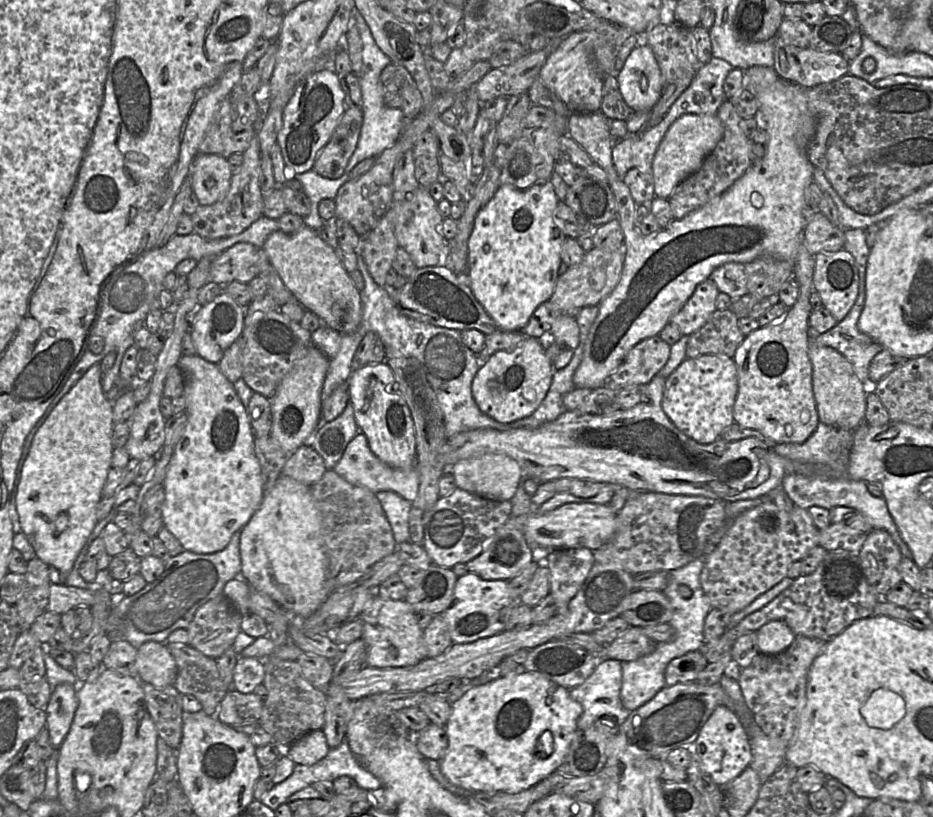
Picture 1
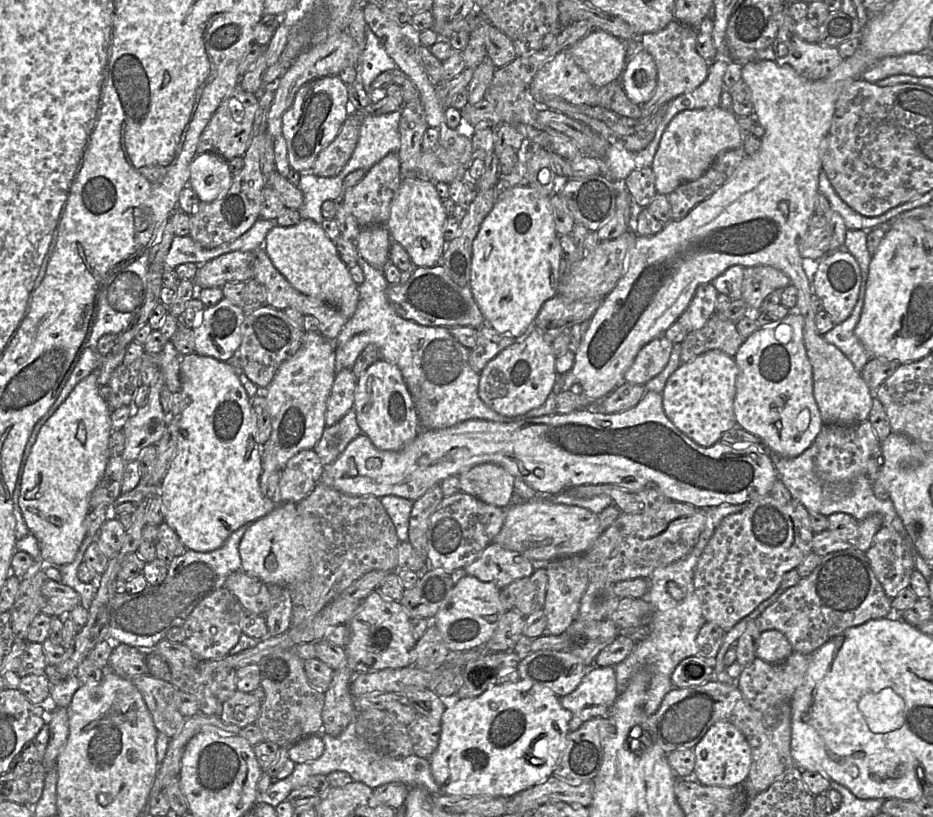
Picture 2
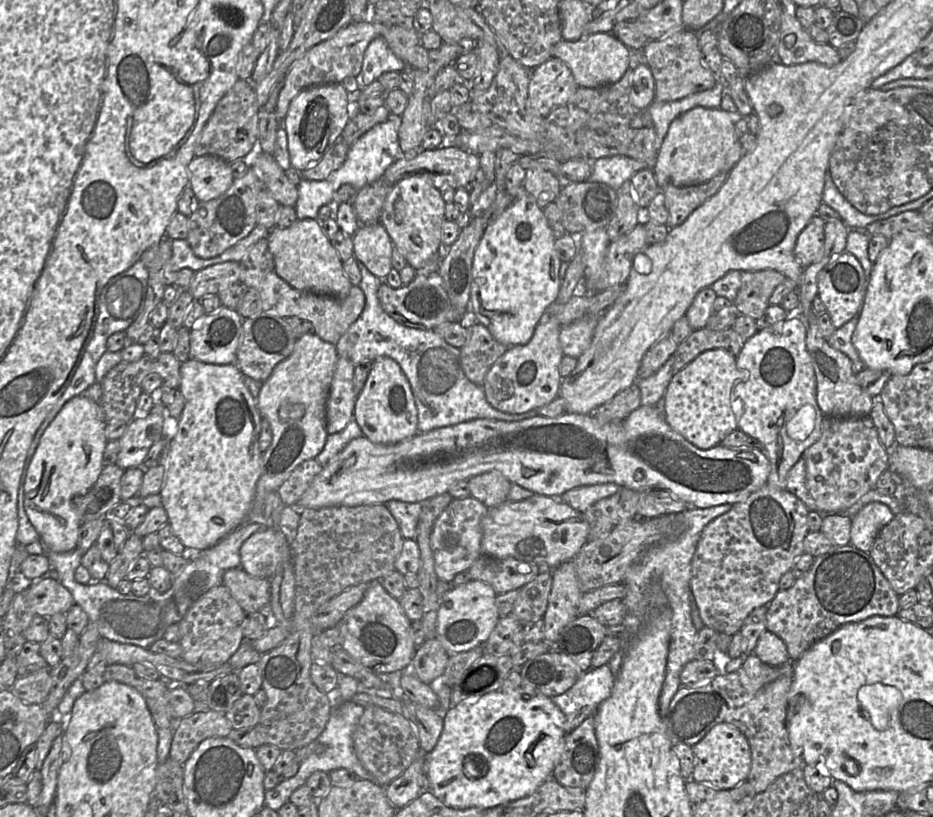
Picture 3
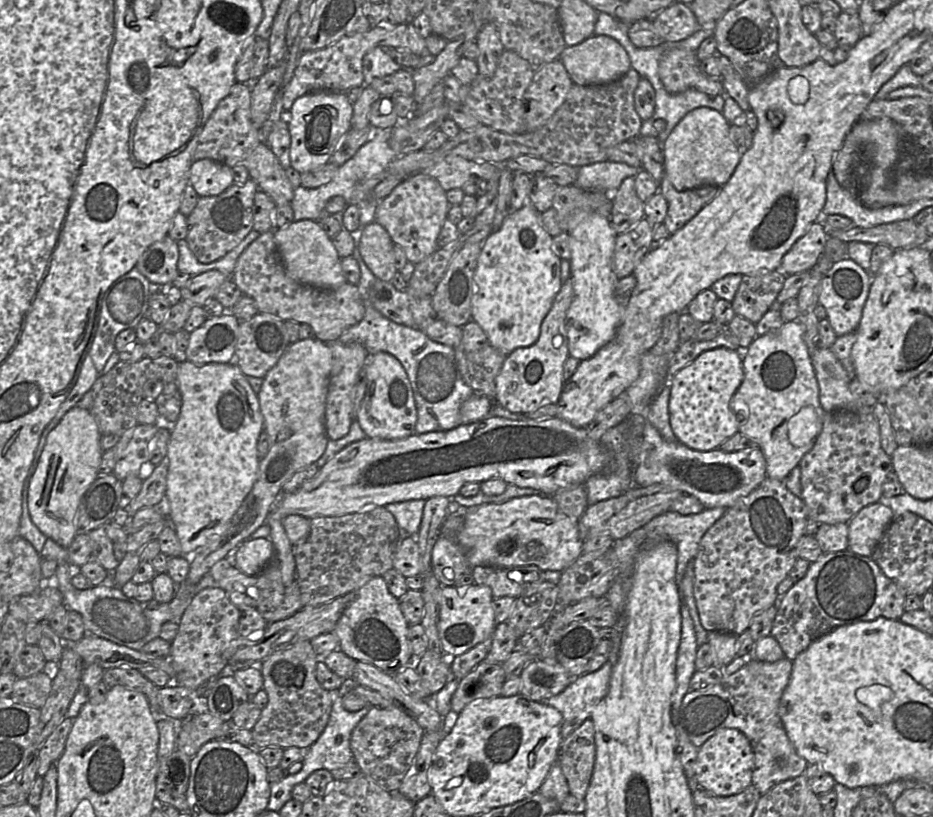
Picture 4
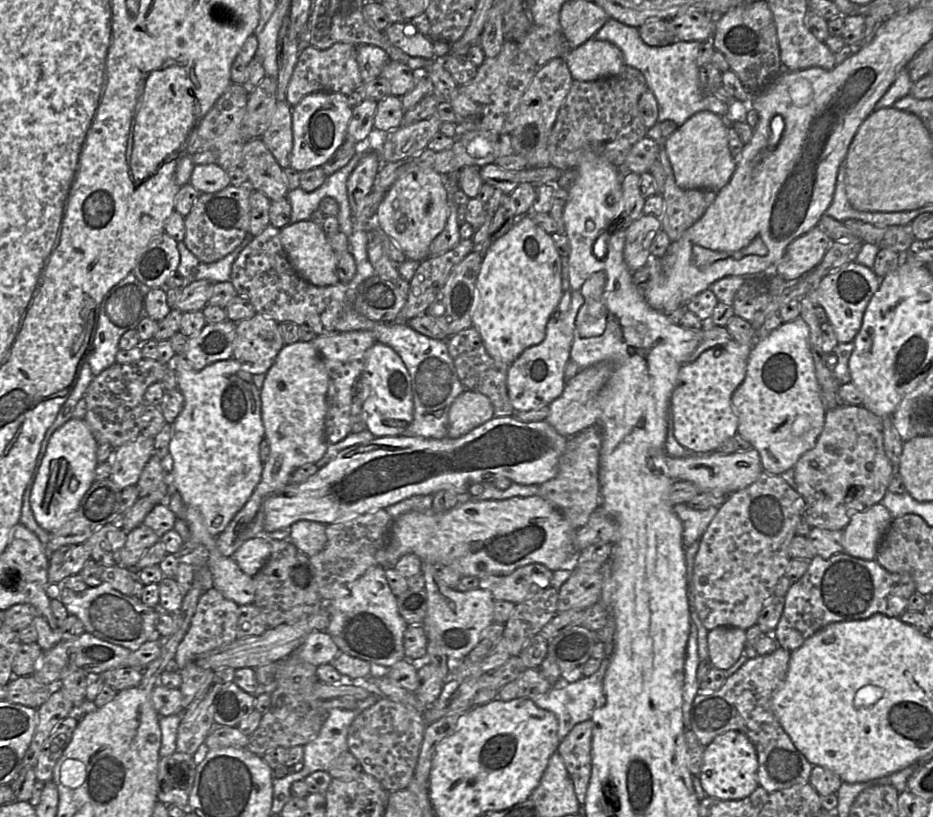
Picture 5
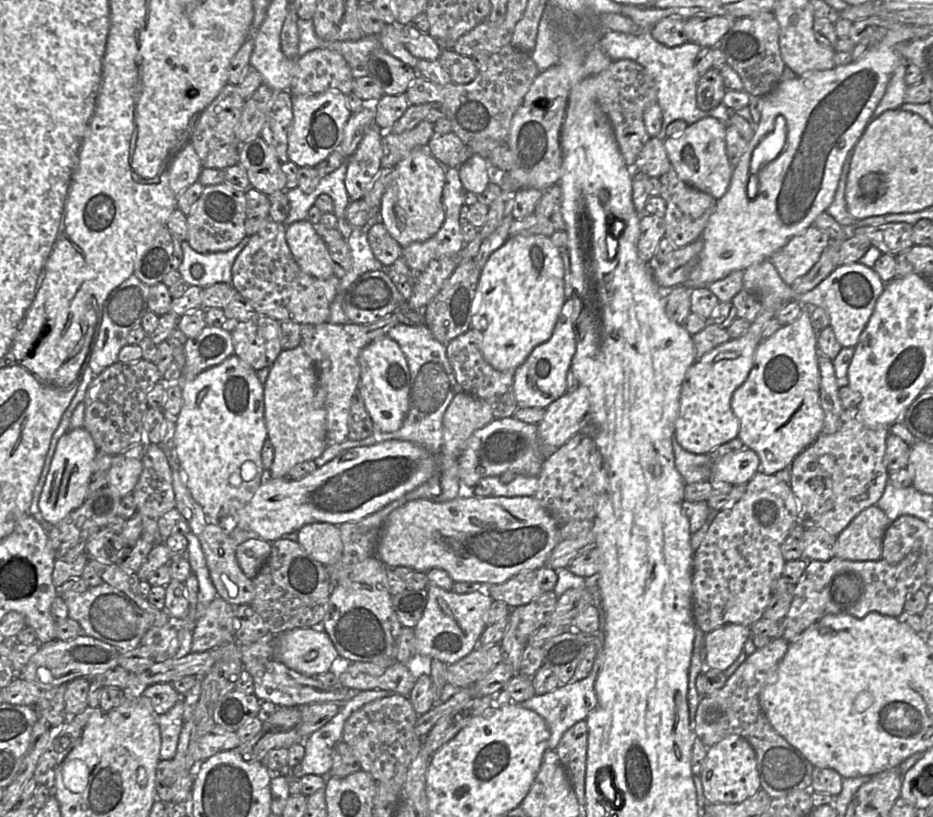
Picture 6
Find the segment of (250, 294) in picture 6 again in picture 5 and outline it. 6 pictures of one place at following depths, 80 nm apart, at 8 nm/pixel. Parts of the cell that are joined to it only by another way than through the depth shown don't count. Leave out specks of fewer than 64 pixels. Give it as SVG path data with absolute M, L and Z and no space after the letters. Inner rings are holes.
M269 225L253 238L234 261L230 282L239 296L250 300L256 313L277 323L308 325L317 335L338 332L335 331L336 321L347 305L348 283L340 281L335 285L318 287L299 277L284 251L280 231L281 229Z

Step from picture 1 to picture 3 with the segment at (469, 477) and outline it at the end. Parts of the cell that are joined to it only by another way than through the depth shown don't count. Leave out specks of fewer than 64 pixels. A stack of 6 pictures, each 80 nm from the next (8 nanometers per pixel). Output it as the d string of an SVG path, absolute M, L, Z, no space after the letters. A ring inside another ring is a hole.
M491 470L475 475L468 480L470 496L488 508L496 507L507 500L512 483L499 471Z

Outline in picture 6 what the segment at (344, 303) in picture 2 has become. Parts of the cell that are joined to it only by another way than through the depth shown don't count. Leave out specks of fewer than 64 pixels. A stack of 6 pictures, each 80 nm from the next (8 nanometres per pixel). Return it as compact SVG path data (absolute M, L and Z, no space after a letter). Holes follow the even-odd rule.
M307 220L286 228L286 241L293 258L307 275L327 280L334 276L328 246Z

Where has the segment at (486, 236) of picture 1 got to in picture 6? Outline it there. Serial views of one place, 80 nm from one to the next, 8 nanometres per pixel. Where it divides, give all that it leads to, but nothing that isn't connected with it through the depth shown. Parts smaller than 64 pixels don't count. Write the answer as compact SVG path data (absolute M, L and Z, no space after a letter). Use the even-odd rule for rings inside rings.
M516 235L509 236L505 243L491 254L484 268L481 270L478 281L478 301L471 320L471 327L480 332L482 336L481 352L487 363L498 371L514 371L525 362L532 350L549 340L551 337L561 309L566 301L563 286L564 267L558 249L552 243L550 237L545 235Z

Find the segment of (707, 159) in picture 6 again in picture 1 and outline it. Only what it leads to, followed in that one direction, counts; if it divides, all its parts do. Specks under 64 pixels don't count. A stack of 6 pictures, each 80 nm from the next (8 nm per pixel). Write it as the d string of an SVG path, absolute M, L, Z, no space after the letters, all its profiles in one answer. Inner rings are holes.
M716 114L680 116L665 133L653 159L655 196L668 199L678 184L701 168L705 158L722 139L723 134L723 124Z

